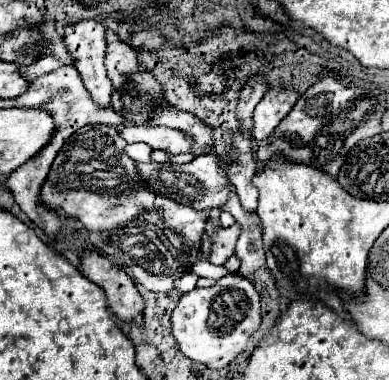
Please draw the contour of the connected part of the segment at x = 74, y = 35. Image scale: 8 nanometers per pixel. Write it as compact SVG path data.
M81 21L75 25L67 25L65 27L65 43L67 49L73 53L75 59L75 69L81 73L85 89L91 93L93 103L101 105L101 107L109 107L111 105L111 94L113 85L111 79L107 75L104 64L105 60L105 29L101 23L97 21Z

